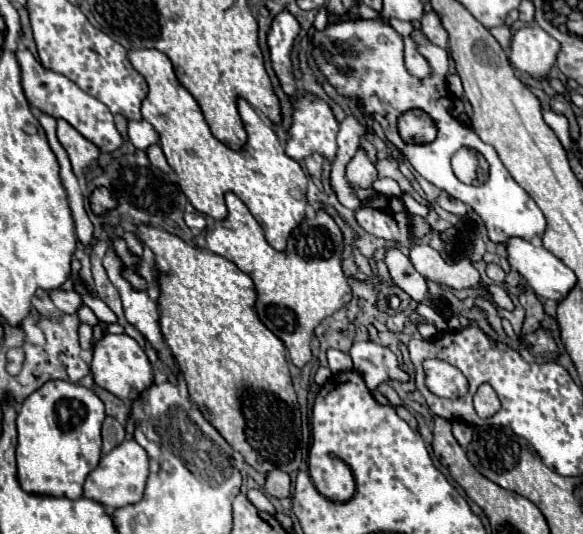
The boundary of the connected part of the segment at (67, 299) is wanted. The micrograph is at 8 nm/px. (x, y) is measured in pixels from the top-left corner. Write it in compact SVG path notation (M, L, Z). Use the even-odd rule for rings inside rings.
M66 290L50 292L50 298L52 298L54 306L58 310L62 310L64 314L74 314L80 308L80 304L82 304L82 298L76 292L66 292Z

